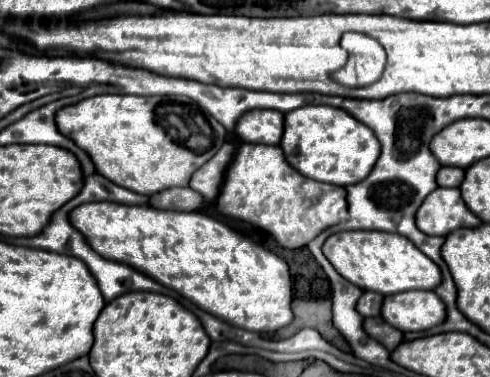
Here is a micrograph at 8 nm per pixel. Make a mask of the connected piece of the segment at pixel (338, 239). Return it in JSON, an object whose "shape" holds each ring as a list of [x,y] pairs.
{"shape":[[[337,232],[323,244],[325,256],[331,260],[335,270],[359,286],[361,290],[379,292],[383,296],[407,292],[407,290],[435,290],[441,284],[441,270],[431,258],[423,256],[419,248],[399,234],[389,232]]]}

